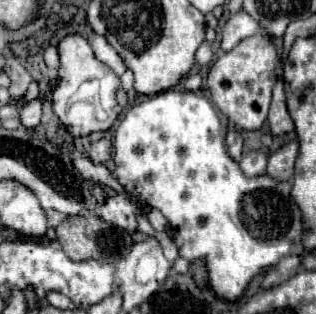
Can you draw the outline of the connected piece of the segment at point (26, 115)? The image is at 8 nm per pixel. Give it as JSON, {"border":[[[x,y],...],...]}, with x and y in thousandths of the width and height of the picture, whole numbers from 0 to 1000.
{"border":[[[111,312],[66,344],[66,389],[79,408],[104,408],[130,389],[130,318]]]}

